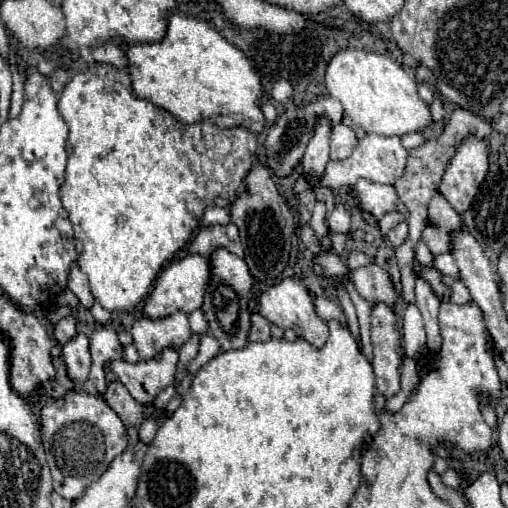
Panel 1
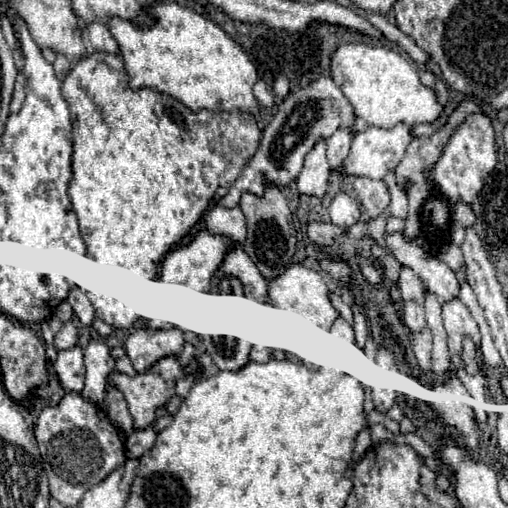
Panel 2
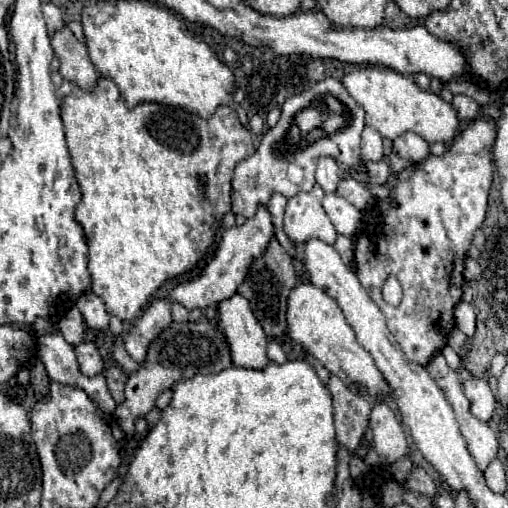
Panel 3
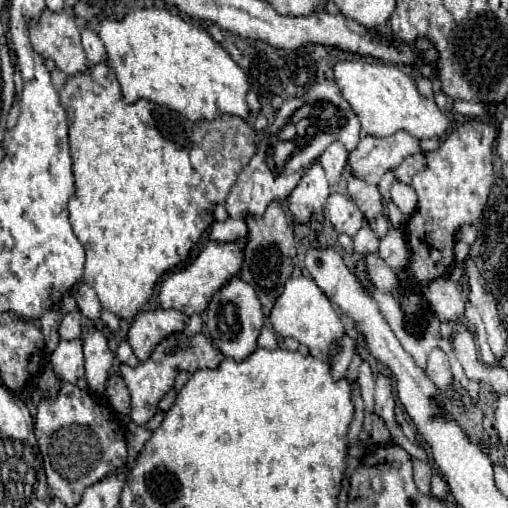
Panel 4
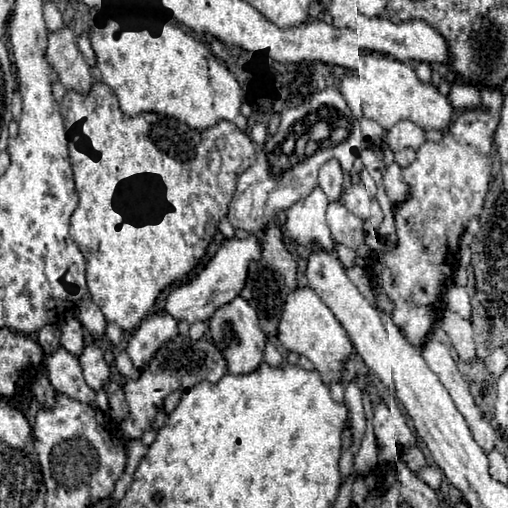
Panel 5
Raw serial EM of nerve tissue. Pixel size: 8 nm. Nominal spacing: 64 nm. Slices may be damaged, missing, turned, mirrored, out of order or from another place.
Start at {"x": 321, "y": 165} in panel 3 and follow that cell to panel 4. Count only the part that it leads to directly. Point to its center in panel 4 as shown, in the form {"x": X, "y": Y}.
{"x": 334, "y": 161}

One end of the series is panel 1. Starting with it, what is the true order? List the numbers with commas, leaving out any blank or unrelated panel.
1, 2, 4, 5, 3

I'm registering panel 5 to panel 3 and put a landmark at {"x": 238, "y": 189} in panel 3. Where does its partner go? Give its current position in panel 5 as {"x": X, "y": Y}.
{"x": 239, "y": 199}

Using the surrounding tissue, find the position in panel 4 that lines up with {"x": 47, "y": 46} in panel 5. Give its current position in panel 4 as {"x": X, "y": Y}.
{"x": 46, "y": 36}

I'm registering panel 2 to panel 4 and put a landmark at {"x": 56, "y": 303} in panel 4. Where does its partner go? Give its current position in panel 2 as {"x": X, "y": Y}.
{"x": 54, "y": 314}

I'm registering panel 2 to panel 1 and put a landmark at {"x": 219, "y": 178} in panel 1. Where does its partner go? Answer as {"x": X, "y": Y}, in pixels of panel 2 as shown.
{"x": 222, "y": 165}

